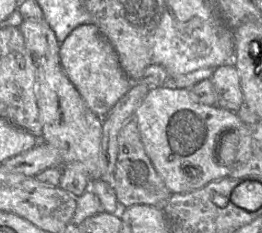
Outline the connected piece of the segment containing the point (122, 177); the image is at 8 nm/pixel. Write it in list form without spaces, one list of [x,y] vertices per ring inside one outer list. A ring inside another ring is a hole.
[[[135,115],[123,124],[118,135],[114,191],[120,204],[120,209],[128,208],[132,205],[151,205],[161,208],[172,195],[144,149]]]

